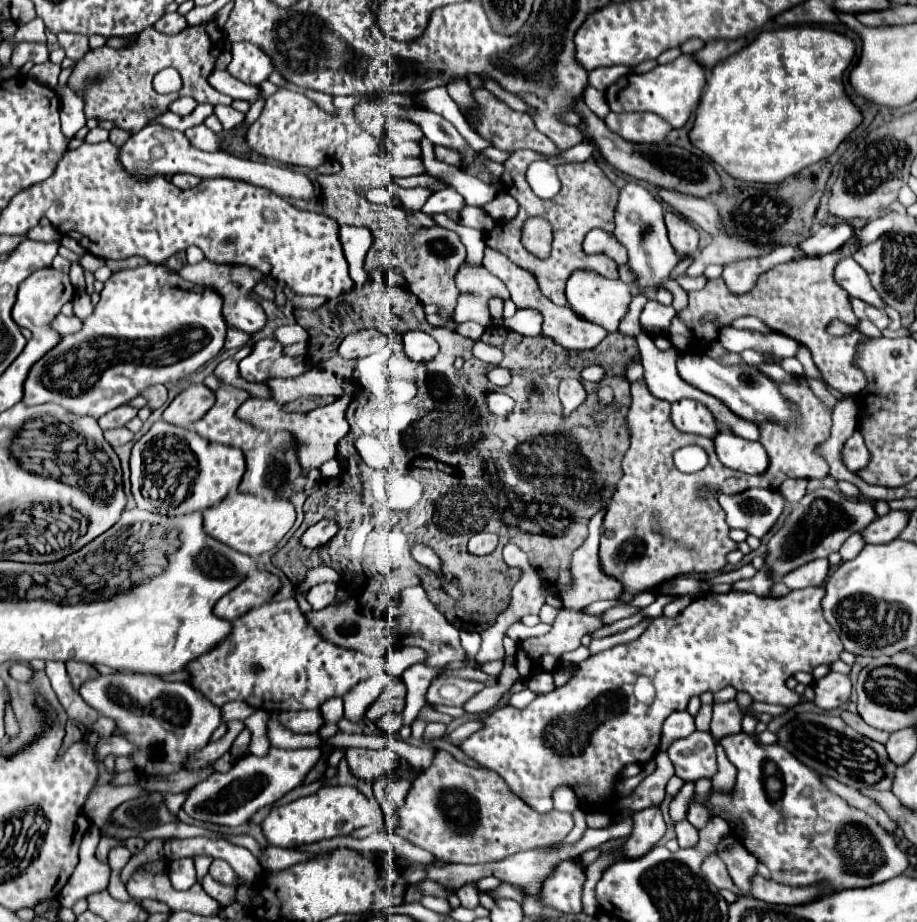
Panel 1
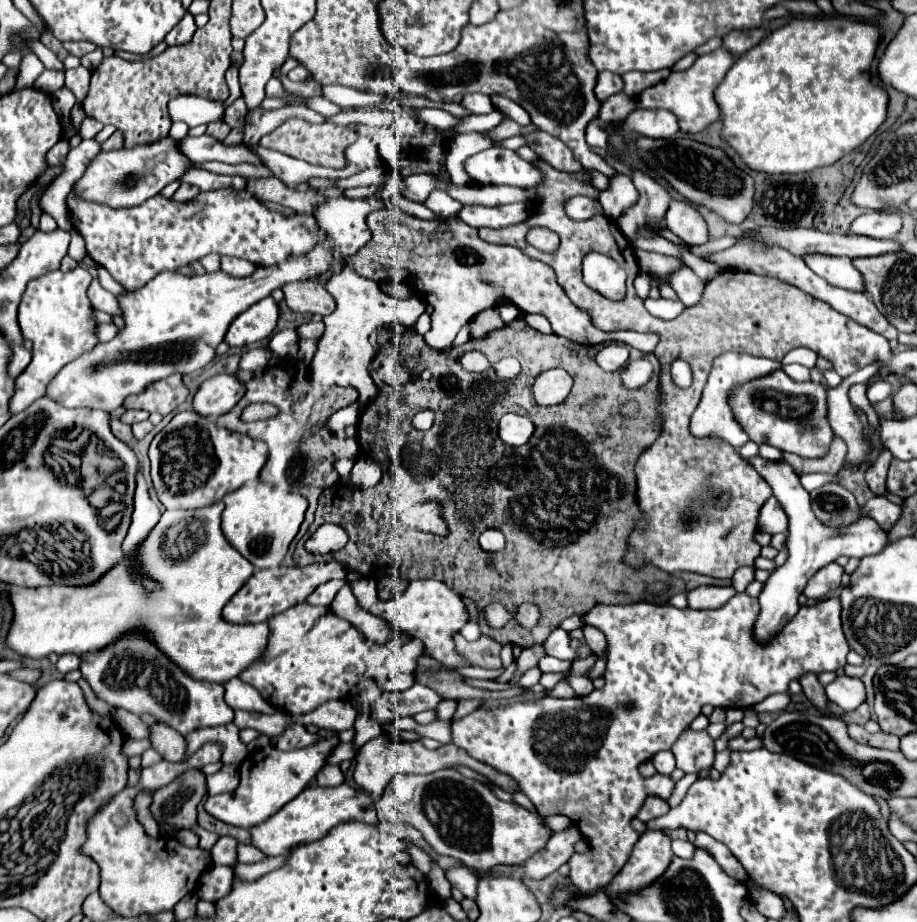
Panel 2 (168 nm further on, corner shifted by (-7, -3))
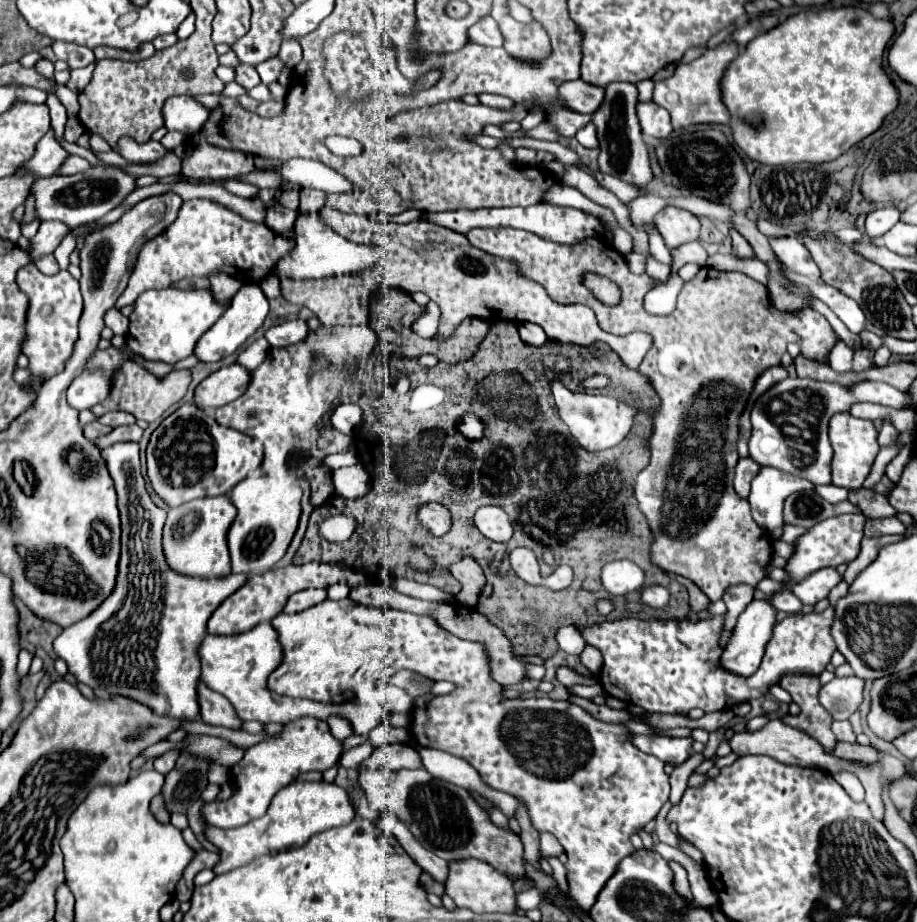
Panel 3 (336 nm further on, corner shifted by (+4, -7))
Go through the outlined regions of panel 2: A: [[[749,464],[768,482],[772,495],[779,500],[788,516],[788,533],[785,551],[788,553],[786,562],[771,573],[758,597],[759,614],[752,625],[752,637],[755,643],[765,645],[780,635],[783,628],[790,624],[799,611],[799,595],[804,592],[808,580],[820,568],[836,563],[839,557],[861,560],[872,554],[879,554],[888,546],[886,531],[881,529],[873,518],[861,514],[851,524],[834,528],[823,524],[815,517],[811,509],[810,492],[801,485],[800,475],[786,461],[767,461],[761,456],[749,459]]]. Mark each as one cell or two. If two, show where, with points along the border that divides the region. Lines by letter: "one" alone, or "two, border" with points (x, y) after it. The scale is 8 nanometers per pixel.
A: one

